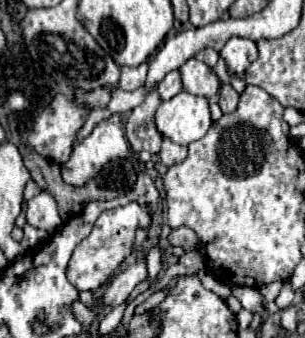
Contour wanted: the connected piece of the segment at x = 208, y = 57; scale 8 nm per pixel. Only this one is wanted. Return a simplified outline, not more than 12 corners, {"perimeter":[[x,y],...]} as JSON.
{"perimeter":[[203,48],[195,54],[197,60],[215,68],[219,52],[211,48]]}

